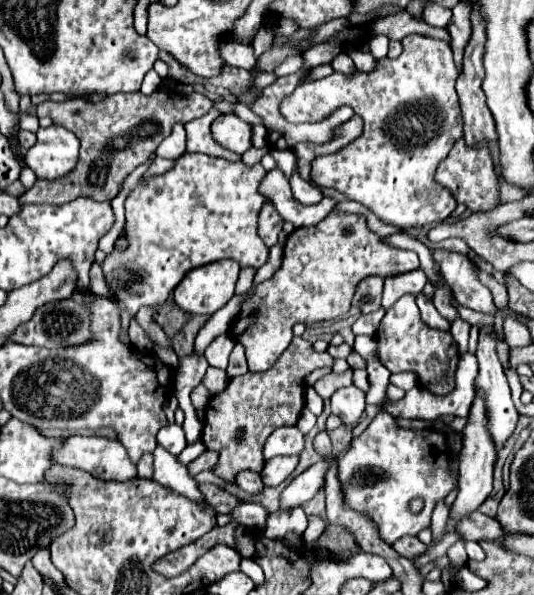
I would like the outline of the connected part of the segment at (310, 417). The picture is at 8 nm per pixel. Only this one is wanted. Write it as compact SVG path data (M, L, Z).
M304 409L302 411L302 417L300 417L300 421L298 421L298 429L302 429L302 433L308 433L312 427L314 427L314 423L316 423L316 415L314 413L310 413L308 409Z

